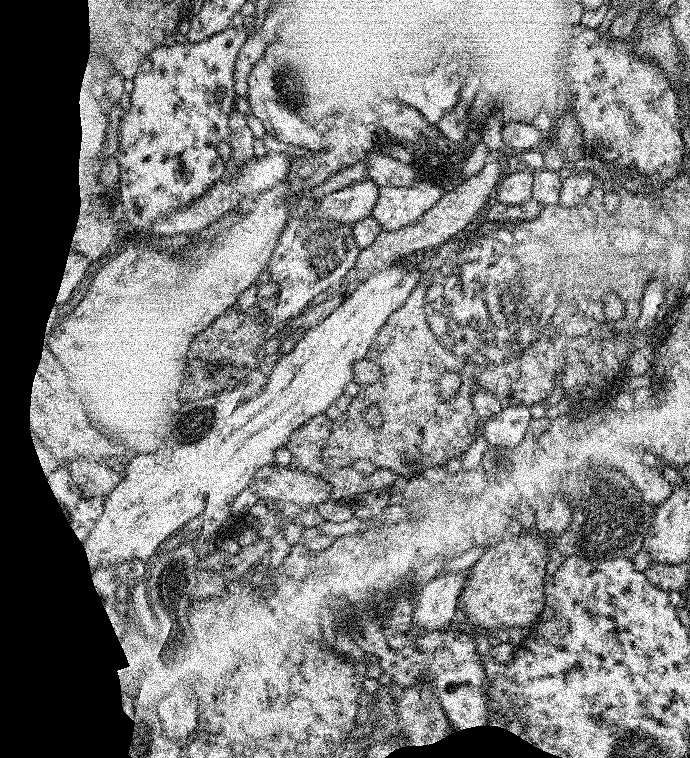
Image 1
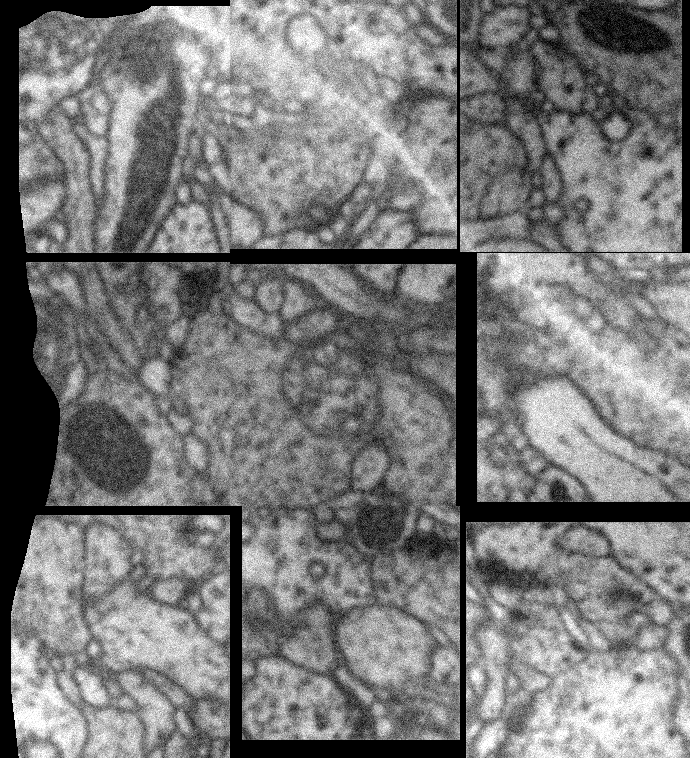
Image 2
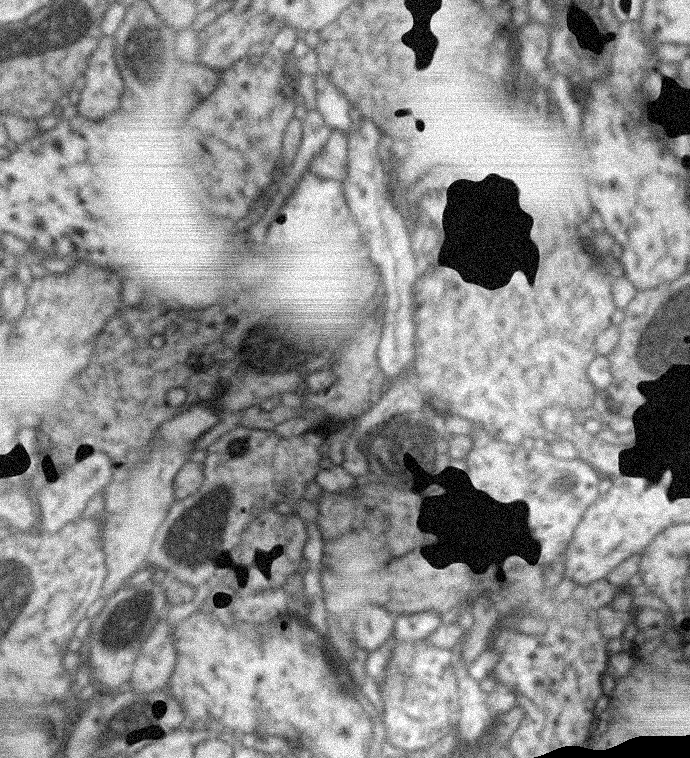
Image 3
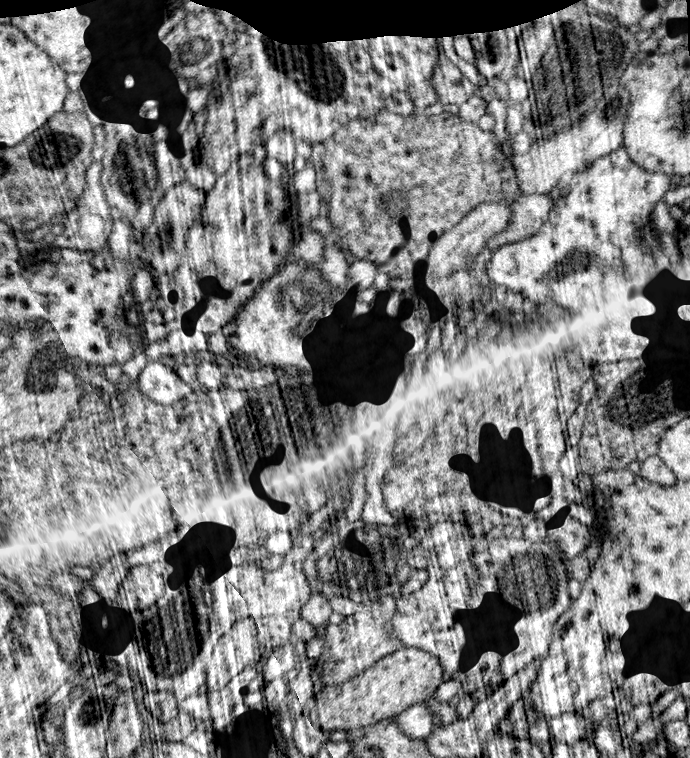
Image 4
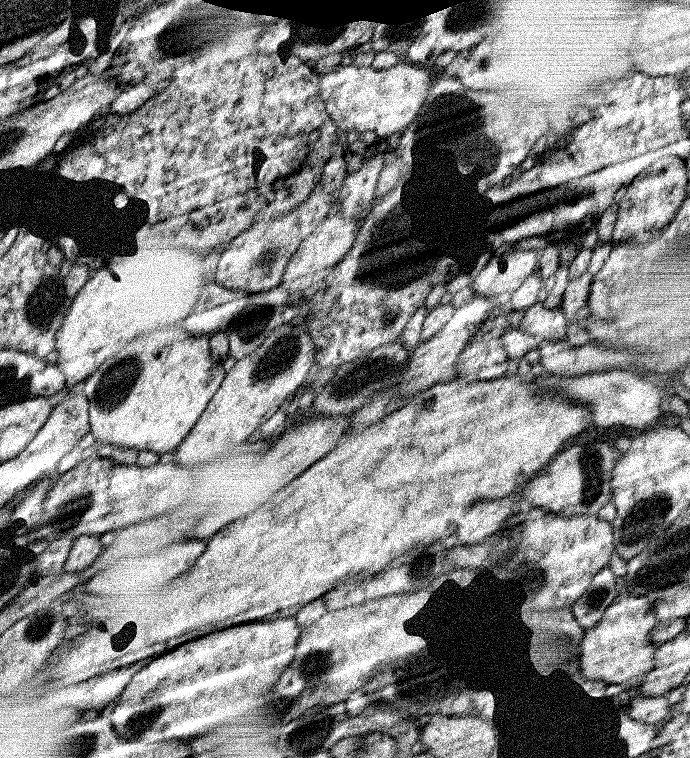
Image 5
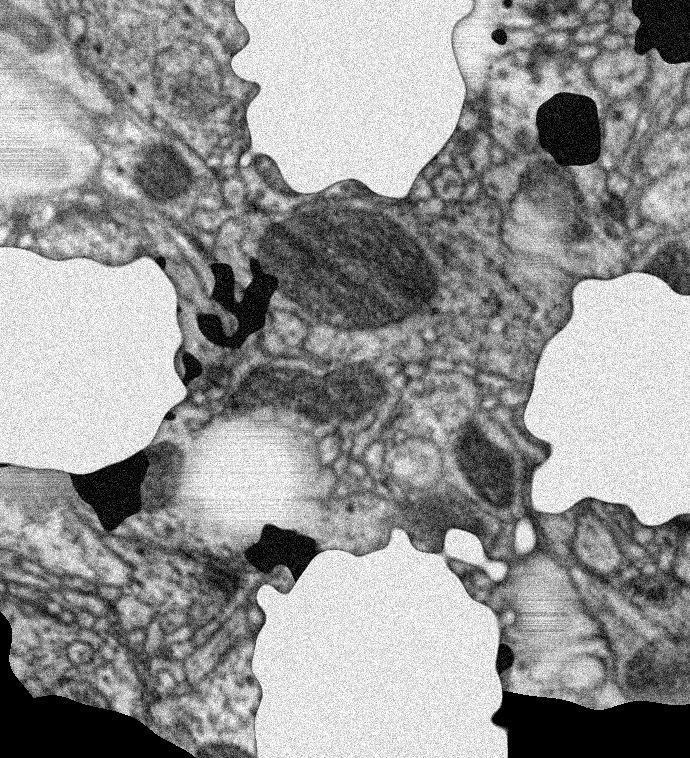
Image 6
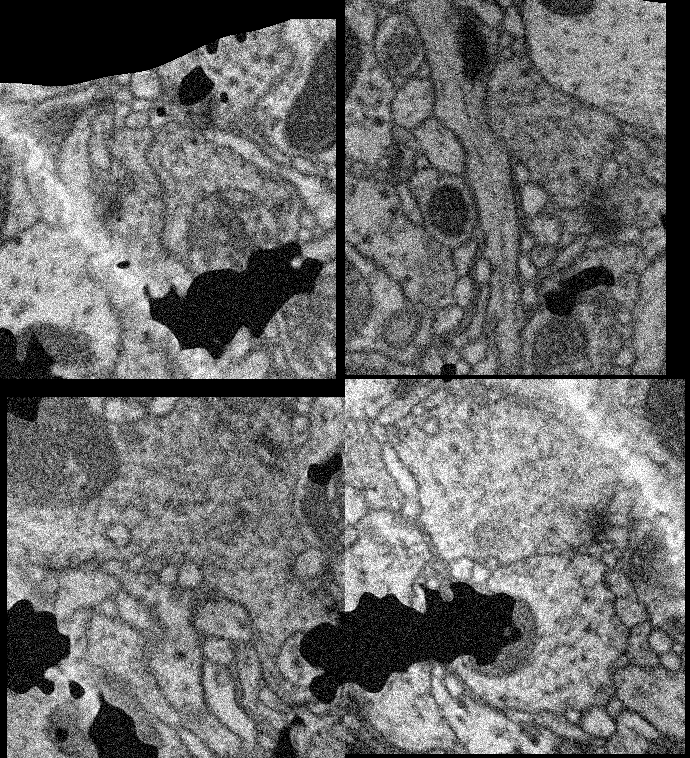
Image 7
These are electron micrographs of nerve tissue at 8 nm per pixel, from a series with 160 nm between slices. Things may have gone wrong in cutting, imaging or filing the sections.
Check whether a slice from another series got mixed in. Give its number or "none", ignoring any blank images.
5

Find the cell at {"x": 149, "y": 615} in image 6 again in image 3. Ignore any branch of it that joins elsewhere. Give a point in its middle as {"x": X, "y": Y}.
{"x": 596, "y": 595}

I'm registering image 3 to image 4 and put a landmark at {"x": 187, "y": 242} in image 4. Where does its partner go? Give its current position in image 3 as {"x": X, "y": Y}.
{"x": 205, "y": 124}

